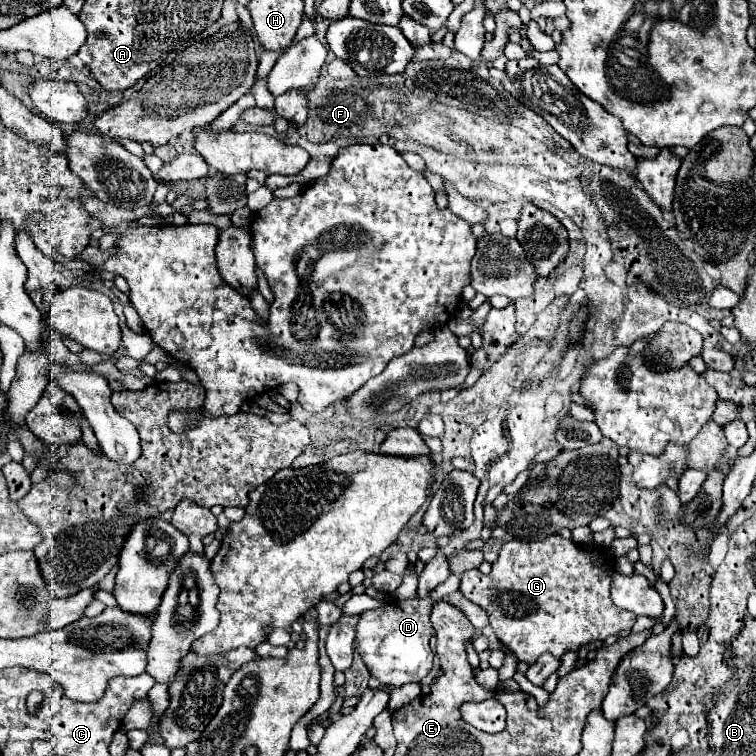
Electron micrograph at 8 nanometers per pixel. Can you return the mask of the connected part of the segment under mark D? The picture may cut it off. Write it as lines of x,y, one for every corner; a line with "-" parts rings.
450,575
446,579
446,583
440,583
426,597
416,595
412,599
386,603
378,609
360,613
360,619
356,625
354,647
360,653
362,661
366,663
370,675
374,675
380,683
384,683
388,687
400,687
400,685
406,685
412,681
418,683
430,673
432,659
434,659
434,653
430,649
430,637
432,637
430,611
432,611
434,603
438,603
438,601
446,601
446,603
452,603
454,607
458,607
462,613
468,615
470,623
478,629
488,625
486,611
482,611
482,607
476,607
474,603
470,603
460,593
458,585
460,585
460,579
456,575

